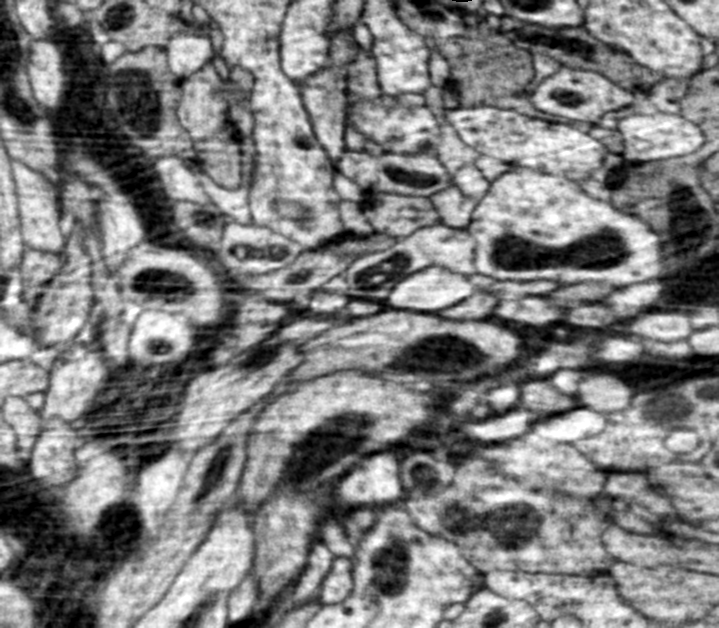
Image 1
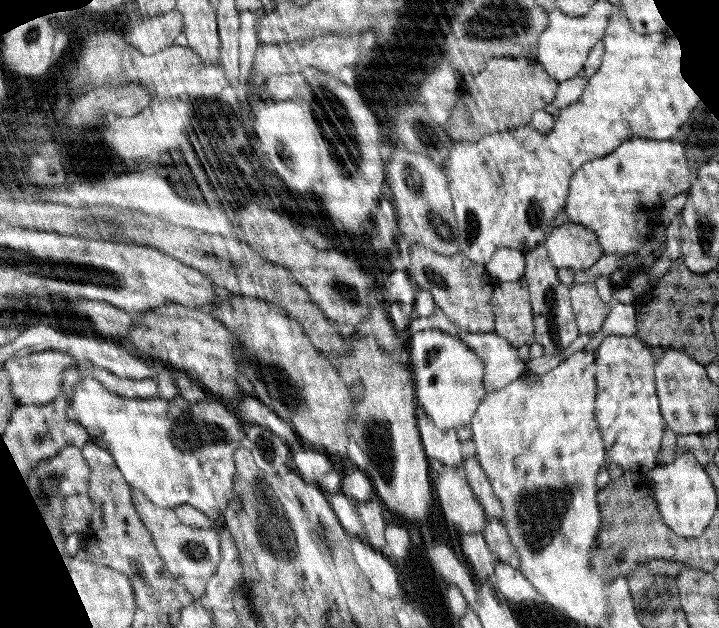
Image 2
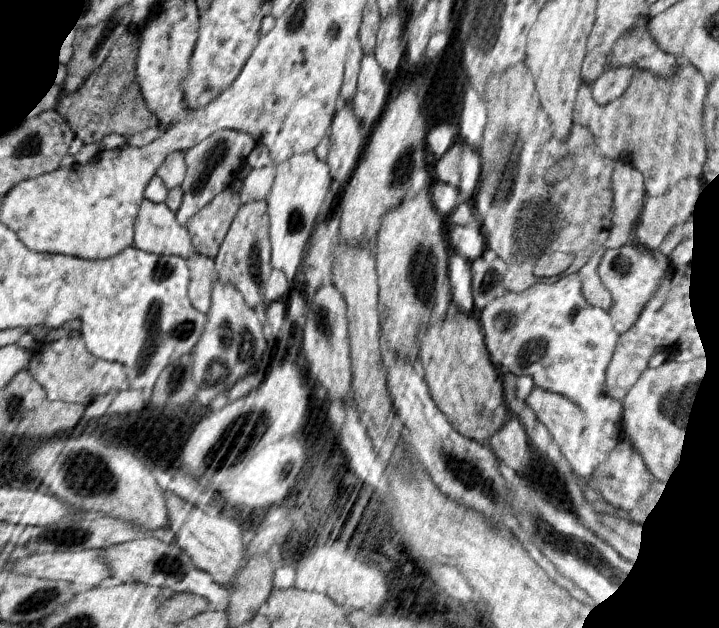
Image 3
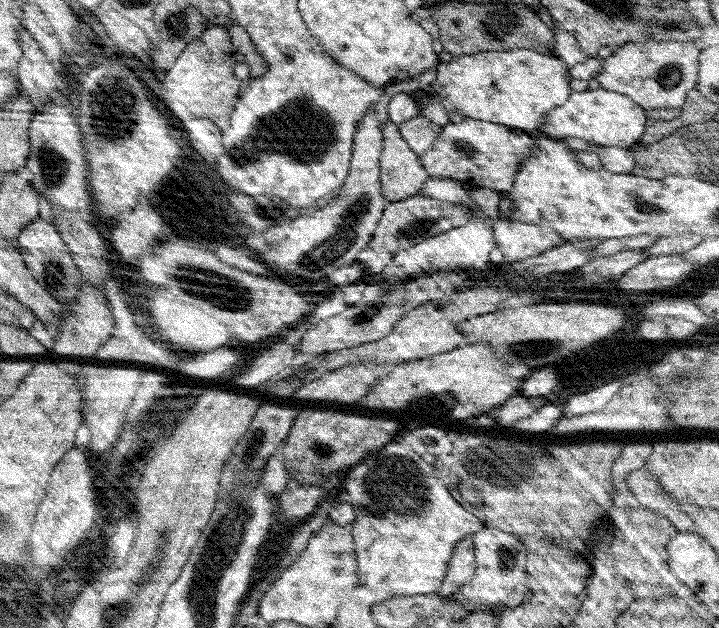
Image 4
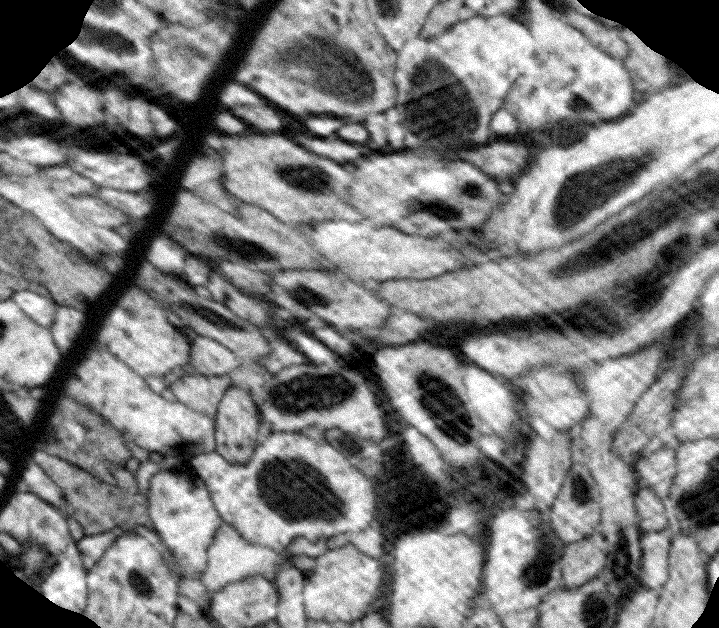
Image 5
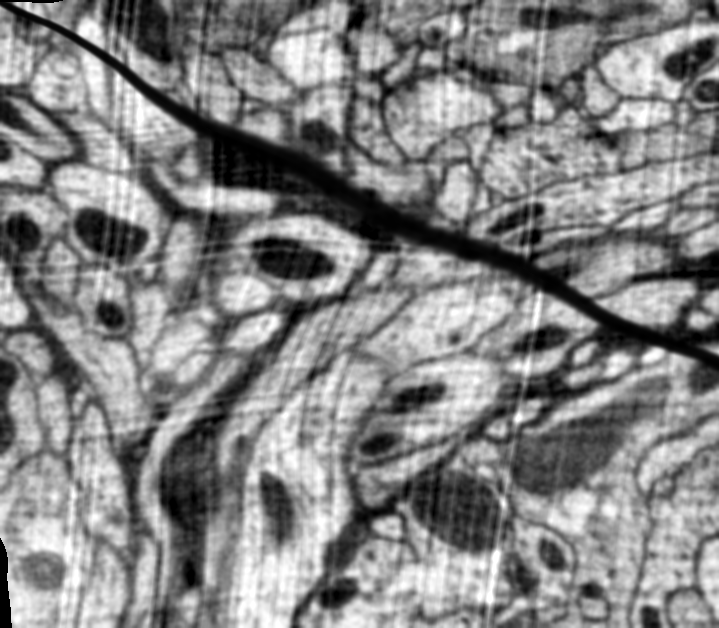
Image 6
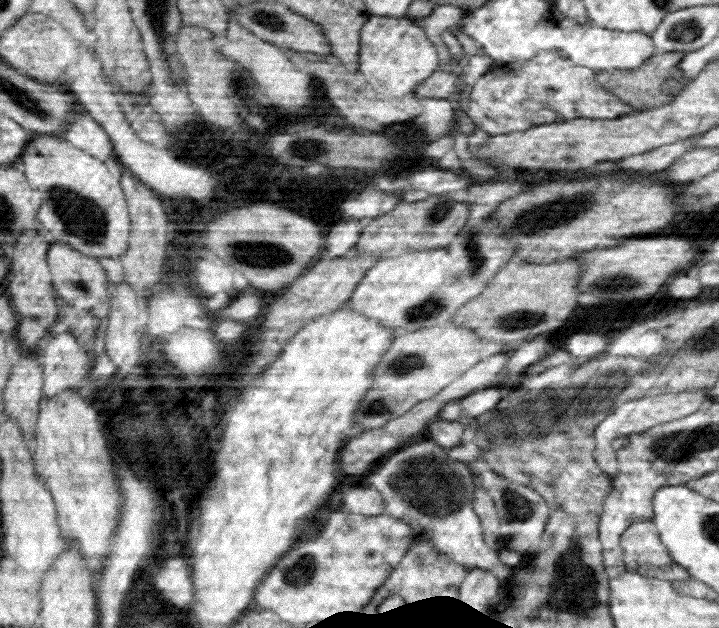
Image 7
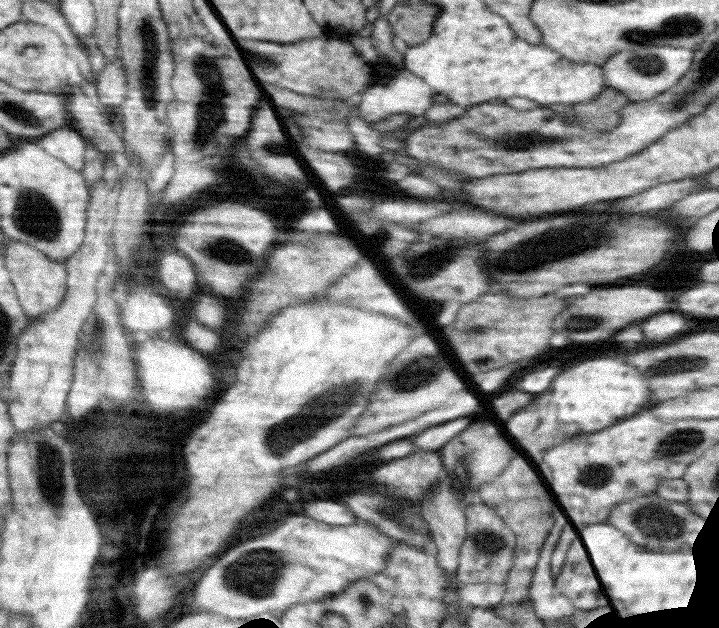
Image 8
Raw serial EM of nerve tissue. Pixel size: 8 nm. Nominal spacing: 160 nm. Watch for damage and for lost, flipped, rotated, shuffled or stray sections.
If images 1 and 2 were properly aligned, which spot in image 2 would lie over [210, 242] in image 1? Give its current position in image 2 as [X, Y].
[397, 139]

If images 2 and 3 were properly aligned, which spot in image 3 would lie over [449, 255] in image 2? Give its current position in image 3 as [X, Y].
[239, 318]

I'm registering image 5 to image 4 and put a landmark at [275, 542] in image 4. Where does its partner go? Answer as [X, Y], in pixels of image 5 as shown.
[573, 139]

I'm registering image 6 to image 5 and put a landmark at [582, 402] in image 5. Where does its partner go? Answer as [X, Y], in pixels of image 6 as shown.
[149, 375]

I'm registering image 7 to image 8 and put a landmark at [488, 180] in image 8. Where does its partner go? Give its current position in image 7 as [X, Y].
[538, 130]

